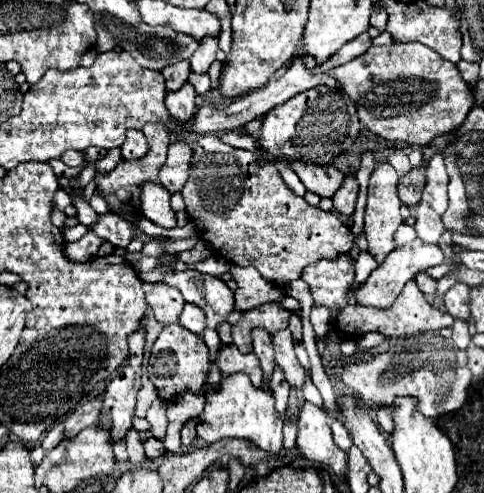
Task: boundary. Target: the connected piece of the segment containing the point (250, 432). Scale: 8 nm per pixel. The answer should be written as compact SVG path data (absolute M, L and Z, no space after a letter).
M232 373L220 379L218 389L210 389L208 383L202 391L206 405L204 413L198 417L196 433L206 441L214 443L224 437L240 437L252 441L258 449L264 449L270 455L278 455L282 449L282 419L274 407L274 397L270 389L254 387L248 375Z

